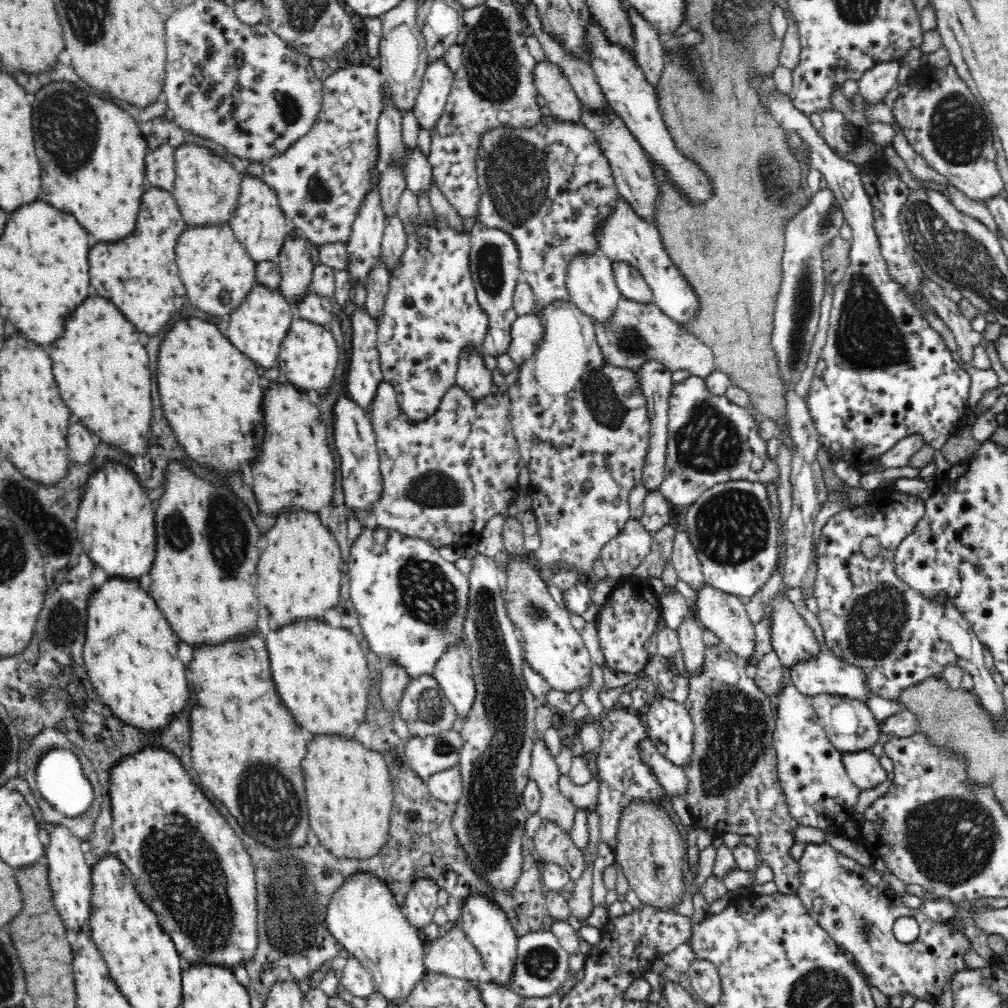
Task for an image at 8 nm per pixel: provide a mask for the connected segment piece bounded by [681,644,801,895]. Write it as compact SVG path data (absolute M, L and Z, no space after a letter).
M720 644L705 646L702 668L688 673L681 668L688 680L689 693L683 702L693 722L694 754L692 764L685 767L688 777L687 802L689 813L696 830L708 830L714 836L724 834L751 834L758 842L757 854L773 870L777 890L783 895L796 895L801 885L801 873L796 860L790 855L790 848L796 843L794 830L798 824L792 819L779 783L773 732L777 712L767 695L753 680L752 671L744 665L731 650Z

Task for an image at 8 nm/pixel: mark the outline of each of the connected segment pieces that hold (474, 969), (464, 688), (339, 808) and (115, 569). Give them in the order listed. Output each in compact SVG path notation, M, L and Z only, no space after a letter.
M457 926L450 929L441 938L436 937L426 943L424 962L428 972L444 974L462 980L478 981L483 984L490 982L489 972L484 968L480 953L468 940L463 929L459 929Z
M462 642L450 647L438 662L433 677L447 702L455 708L458 718L468 718L476 700L476 683L468 646Z
M341 735L322 736L322 738L318 736L318 738L314 738L314 740L310 742L308 756L306 756L306 760L302 762L308 814L310 814L310 828L312 828L312 832L314 832L314 834L320 838L320 844L322 844L322 846L326 848L326 850L328 850L328 852L335 859L338 860L368 860L369 858L378 856L378 854L380 854L385 848L390 838L390 820L392 813L394 812L393 781L388 773L388 766L386 765L386 761L383 759L383 755L379 752L374 752L373 750L364 747L362 743L356 742L355 739L353 740L354 742L352 742L352 740L344 740Z
M108 464L96 472L78 508L78 540L96 567L108 576L140 582L150 574L156 558L156 522L152 500L129 469Z

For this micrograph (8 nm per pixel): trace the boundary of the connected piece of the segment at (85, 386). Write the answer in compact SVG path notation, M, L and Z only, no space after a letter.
M88 298L82 308L70 318L64 338L54 344L54 348L44 348L54 360L54 376L68 404L70 412L84 424L90 432L98 434L104 444L110 444L129 456L144 456L150 450L150 430L152 430L152 372L150 360L144 344L140 342L140 332L130 324L114 304L102 298Z

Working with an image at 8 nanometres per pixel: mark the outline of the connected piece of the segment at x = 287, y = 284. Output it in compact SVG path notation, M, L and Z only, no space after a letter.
M287 238L281 250L278 267L281 272L279 292L293 308L306 300L310 294L314 263L308 254L306 240Z

